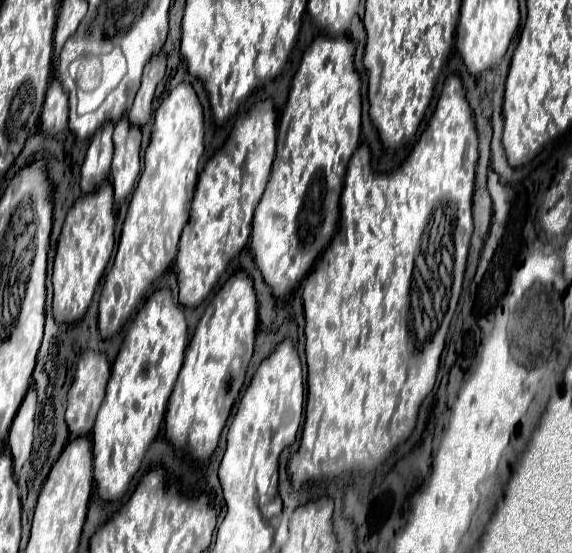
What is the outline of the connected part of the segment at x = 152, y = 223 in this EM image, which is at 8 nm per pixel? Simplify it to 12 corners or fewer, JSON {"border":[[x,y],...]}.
{"border":[[179,83],[99,301],[113,337],[173,263],[189,219],[203,107]]}

